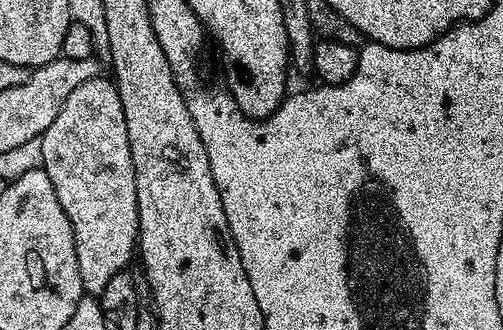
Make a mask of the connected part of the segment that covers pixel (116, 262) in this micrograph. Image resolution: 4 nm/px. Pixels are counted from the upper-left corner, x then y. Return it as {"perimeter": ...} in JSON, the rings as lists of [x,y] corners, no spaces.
{"perimeter":[[[97,77],[82,82],[70,94],[50,127],[39,137],[42,149],[39,158],[42,170],[54,181],[54,193],[66,209],[74,229],[74,249],[78,253],[78,273],[89,296],[99,296],[110,285],[110,277],[129,266],[138,251],[140,222],[138,221],[138,189],[136,167],[130,157],[130,137],[126,133],[126,113],[122,109],[120,94],[111,78]]]}

